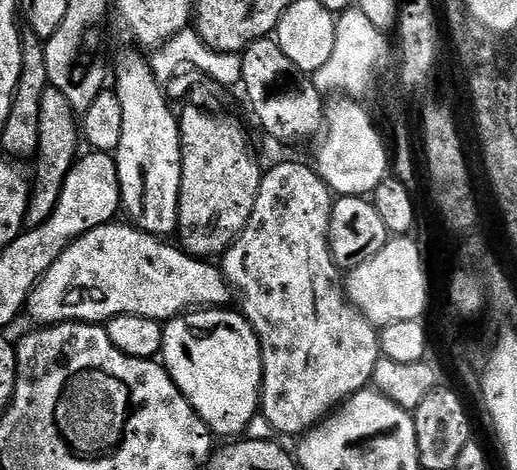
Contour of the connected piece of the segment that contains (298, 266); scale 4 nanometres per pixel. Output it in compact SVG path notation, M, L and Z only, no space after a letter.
M282 161L279 165L267 168L262 175L260 191L256 195L256 203L252 207L252 215L248 223L240 231L240 235L230 245L229 249L220 257L220 268L226 276L231 290L242 300L240 312L254 329L254 334L262 344L262 399L260 402L260 413L266 421L278 433L298 433L305 434L314 428L319 421L334 412L346 398L358 393L371 384L374 368L378 358L382 356L382 342L380 333L375 326L370 324L369 319L350 304L346 290L344 288L344 277L340 272L337 263L330 254L330 236L328 227L330 226L330 207L332 204L332 194L330 188L322 182L322 178L314 172L309 164L297 165L294 161Z

